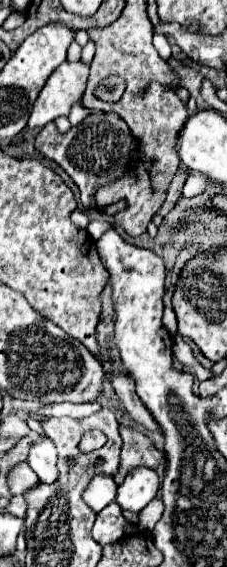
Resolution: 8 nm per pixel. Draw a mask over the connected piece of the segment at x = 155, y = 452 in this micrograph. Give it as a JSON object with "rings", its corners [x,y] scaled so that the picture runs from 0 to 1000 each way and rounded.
{"rings":[[[546,751],[524,753],[529,767],[542,767],[542,792],[533,792],[533,824],[507,838],[507,852],[524,855],[542,848],[542,841],[595,827],[604,820],[656,824],[656,827],[692,827],[700,820],[736,817],[727,795],[718,792],[683,792],[674,778],[656,778],[648,767],[595,757],[551,757]]]}

